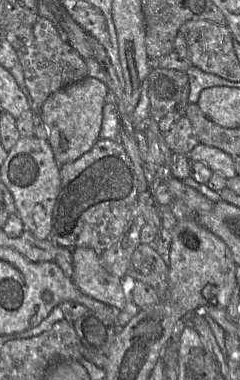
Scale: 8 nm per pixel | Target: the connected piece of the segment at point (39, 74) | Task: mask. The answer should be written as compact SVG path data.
M40 16L32 26L33 41L17 51L21 63L24 82L32 98L33 113L40 113L43 103L59 89L83 80L88 76L84 59L68 43L63 42L54 24Z

